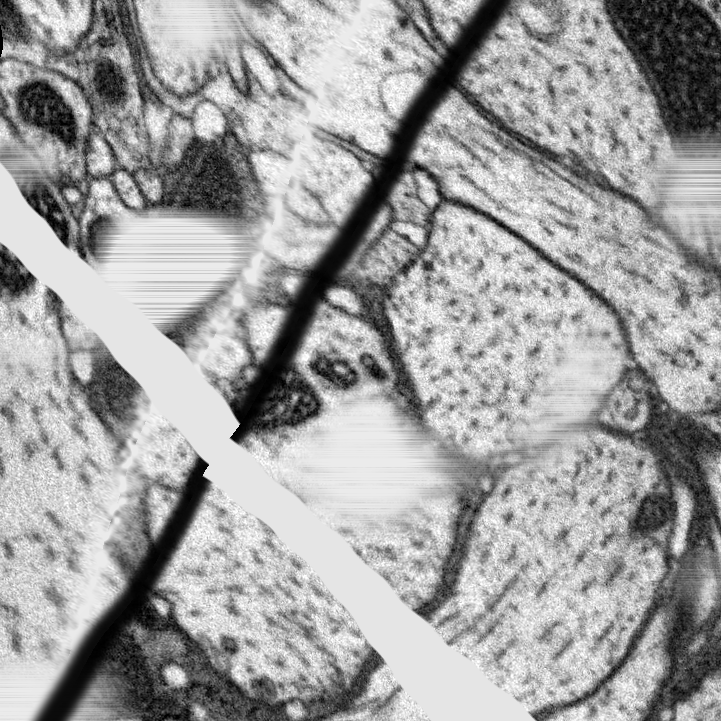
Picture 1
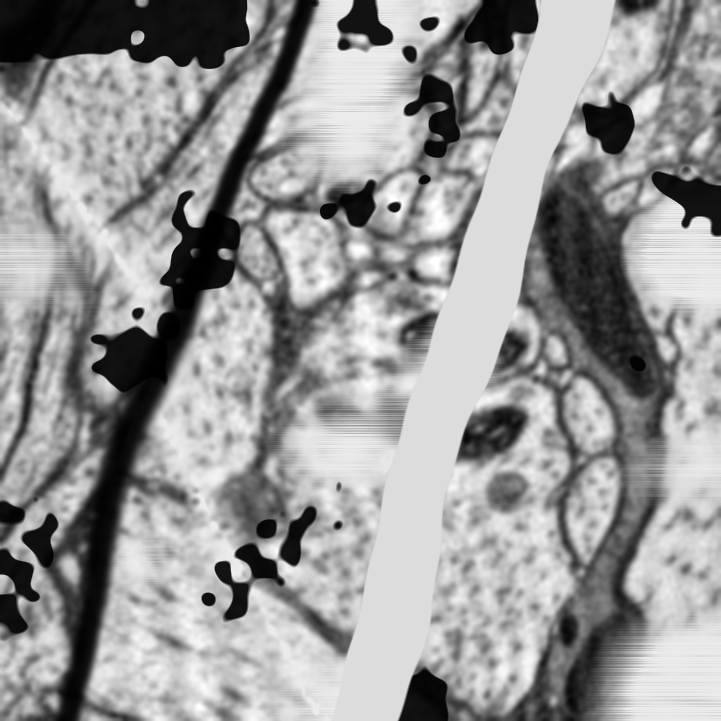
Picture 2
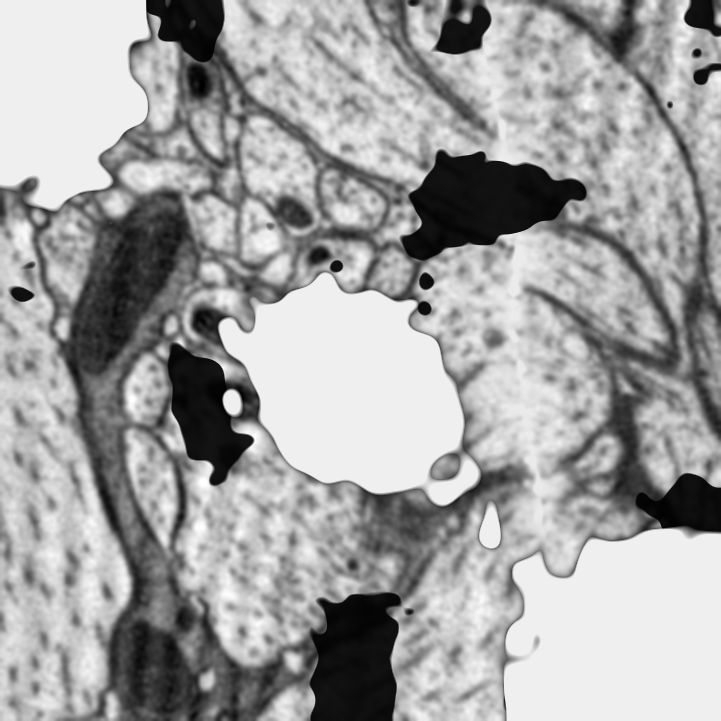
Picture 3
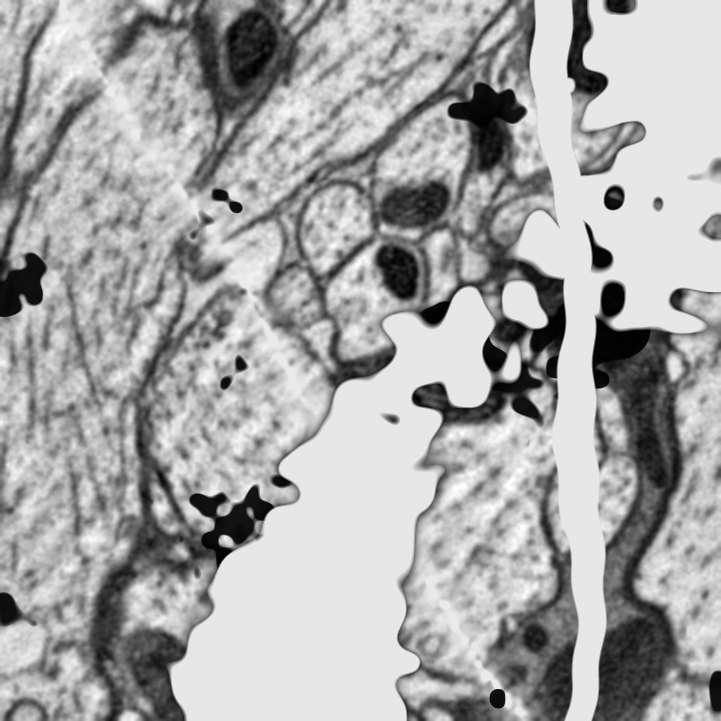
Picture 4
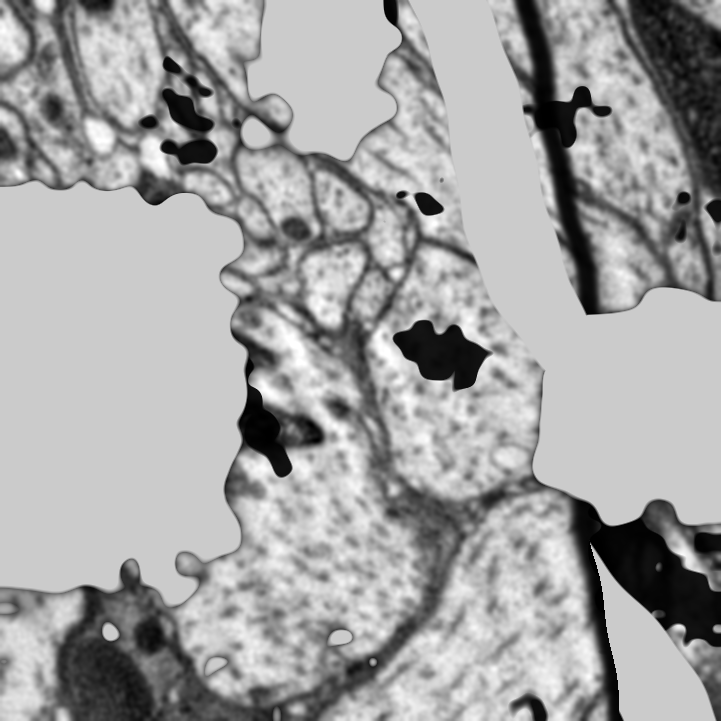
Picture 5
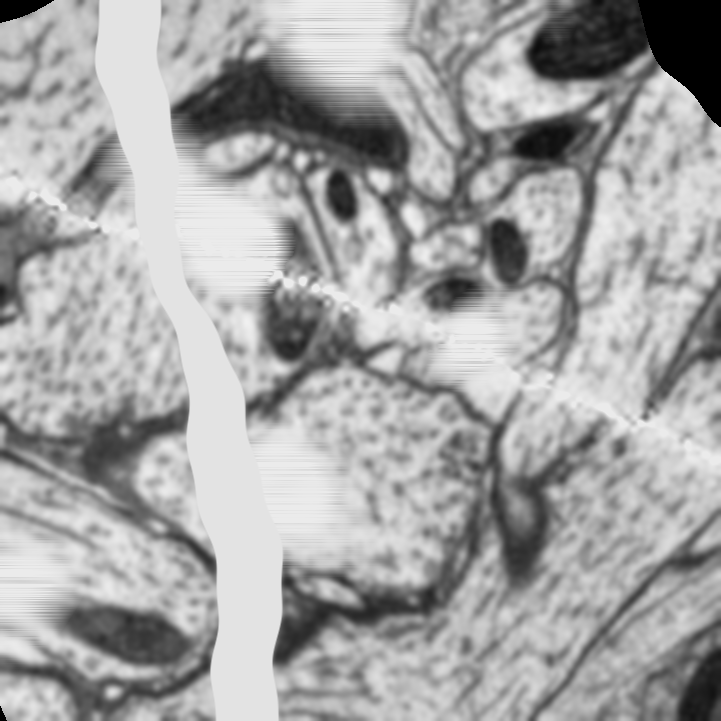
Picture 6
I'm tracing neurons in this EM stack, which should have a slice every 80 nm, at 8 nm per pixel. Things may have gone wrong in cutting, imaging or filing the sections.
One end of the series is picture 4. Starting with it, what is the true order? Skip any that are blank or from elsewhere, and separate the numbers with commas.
4, 6, 3, 2, 5, 1

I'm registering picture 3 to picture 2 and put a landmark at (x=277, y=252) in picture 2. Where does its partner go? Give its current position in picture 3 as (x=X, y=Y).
(x=366, y=274)

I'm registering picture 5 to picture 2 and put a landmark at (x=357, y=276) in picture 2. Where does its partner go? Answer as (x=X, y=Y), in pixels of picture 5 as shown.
(x=283, y=307)

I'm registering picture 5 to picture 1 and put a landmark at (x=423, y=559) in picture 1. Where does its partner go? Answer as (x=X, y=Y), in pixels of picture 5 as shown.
(x=416, y=584)

